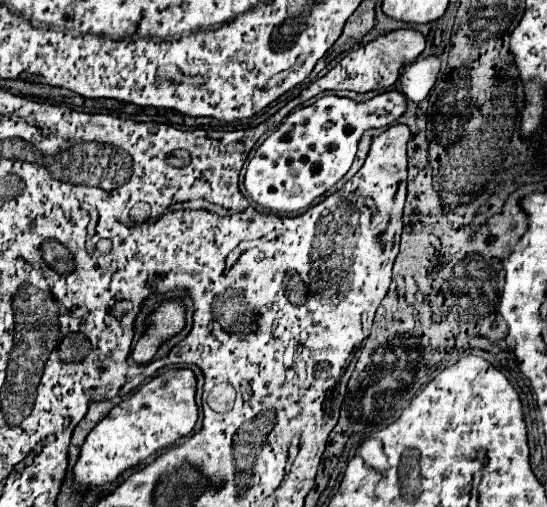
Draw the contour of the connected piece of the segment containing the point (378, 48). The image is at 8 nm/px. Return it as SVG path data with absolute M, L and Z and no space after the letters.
M413 28L391 30L391 32L371 40L369 44L361 46L359 50L353 50L351 54L347 54L331 72L327 72L323 78L315 80L303 92L307 92L307 100L311 100L311 98L315 98L315 96L319 96L321 92L327 92L327 90L329 92L331 90L350 90L357 93L387 90L399 78L401 68L415 62L419 58L419 54L423 52L423 48L425 48L425 36L419 30L413 30Z

